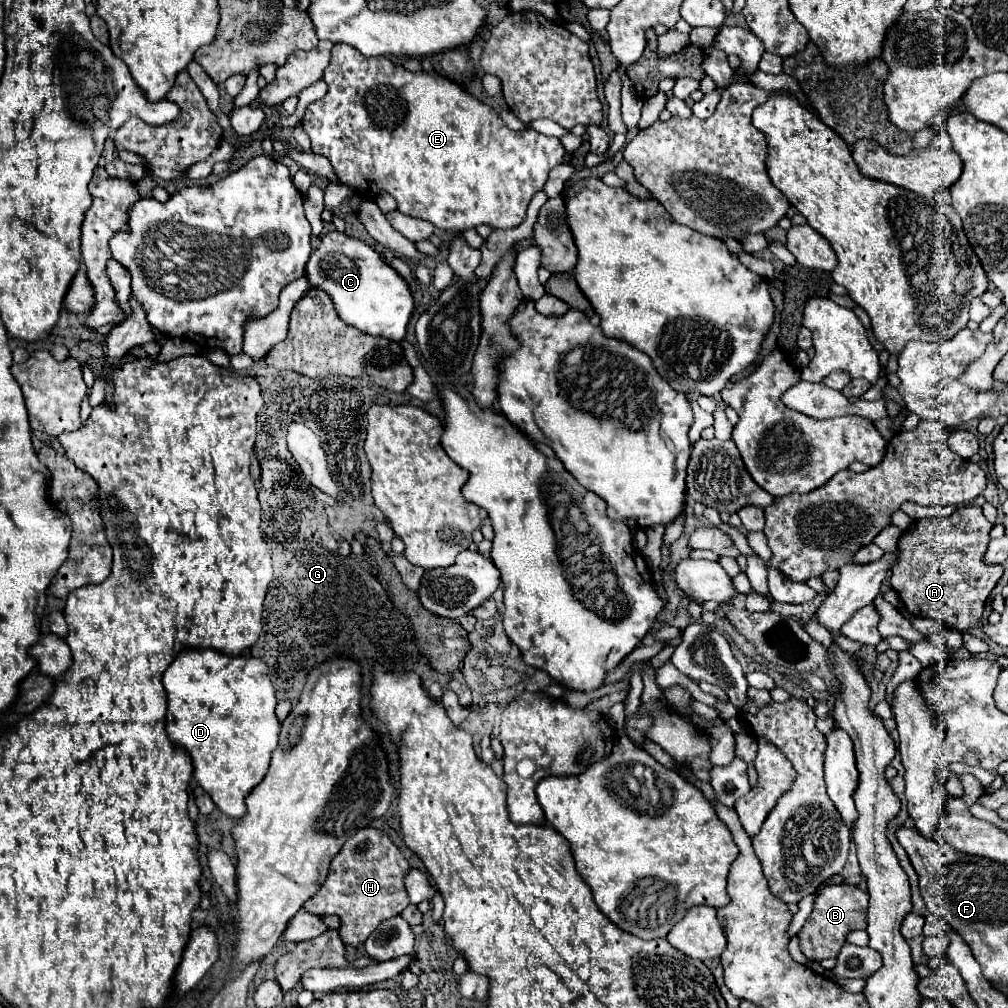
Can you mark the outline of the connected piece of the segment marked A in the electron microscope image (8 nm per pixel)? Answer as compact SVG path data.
M966 505L958 507L950 517L928 517L916 521L906 535L900 539L900 563L892 569L892 589L898 593L902 599L904 607L914 615L914 617L930 617L942 621L950 629L966 631L974 625L980 623L984 603L990 595L990 591L996 587L998 579L1002 577L1002 567L1000 565L986 565L982 561L986 549L988 549L988 533L992 529L992 523L986 521L982 515L980 507Z

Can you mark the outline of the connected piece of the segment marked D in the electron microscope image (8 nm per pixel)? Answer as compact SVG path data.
M184 649L162 677L168 695L166 731L170 741L182 747L194 765L194 779L212 797L216 807L234 817L242 819L246 813L246 795L264 779L272 751L278 745L280 723L276 719L276 691L268 679L268 665L262 659L250 655L224 655L214 649Z

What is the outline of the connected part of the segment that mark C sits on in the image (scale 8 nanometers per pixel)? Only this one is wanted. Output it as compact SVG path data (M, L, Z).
M338 231L326 233L306 263L306 277L310 287L318 287L330 295L344 323L374 337L386 337L390 341L404 339L414 311L412 293L408 283L366 243Z

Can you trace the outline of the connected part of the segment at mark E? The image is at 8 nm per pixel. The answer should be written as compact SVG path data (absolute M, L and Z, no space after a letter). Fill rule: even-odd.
M338 43L332 47L332 59L324 71L324 81L328 85L328 93L320 101L314 101L312 105L308 105L304 119L302 119L302 127L312 139L312 151L318 155L324 155L332 163L336 175L340 177L340 183L344 183L360 193L372 191L374 197L378 197L380 193L390 193L398 201L400 213L410 215L410 217L418 217L418 219L426 219L444 231L466 231L466 229L474 229L478 225L490 225L494 229L518 227L526 219L526 207L528 207L530 199L534 197L534 193L542 191L550 169L560 165L566 155L566 149L562 147L560 139L556 139L556 137L546 137L534 129L510 131L504 125L504 121L500 119L500 115L490 105L478 101L474 95L464 91L454 81L450 81L438 73L426 73L426 71L412 73L412 71L404 69L402 65L394 65L388 57L364 57L362 53L354 51L354 47L344 45L344 43Z

